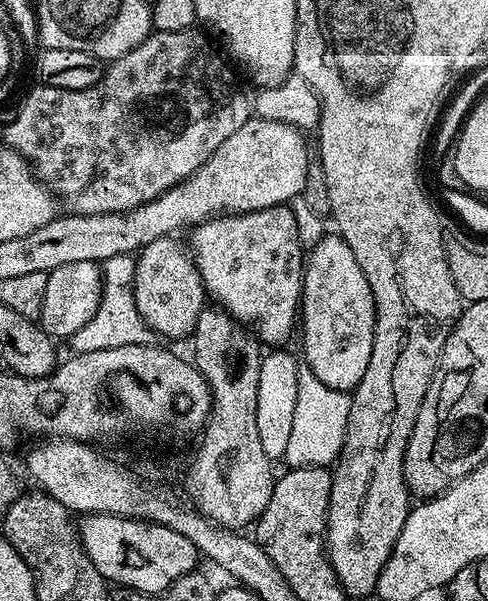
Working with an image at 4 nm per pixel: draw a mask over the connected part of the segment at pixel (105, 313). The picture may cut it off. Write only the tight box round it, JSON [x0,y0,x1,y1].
[70,256,153,353]

